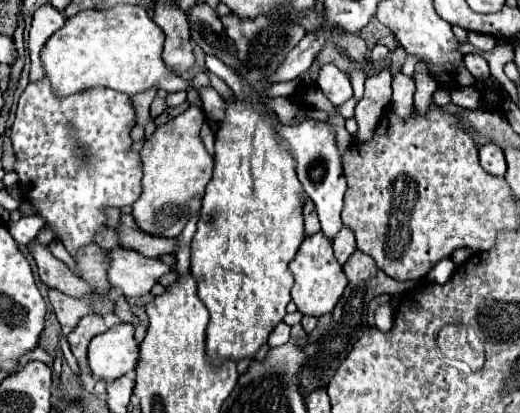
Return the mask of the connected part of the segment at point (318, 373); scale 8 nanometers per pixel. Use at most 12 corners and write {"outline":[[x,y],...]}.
{"outline":[[359,249],[331,325],[305,355],[299,391],[327,387],[369,329],[369,301],[405,293]]}

